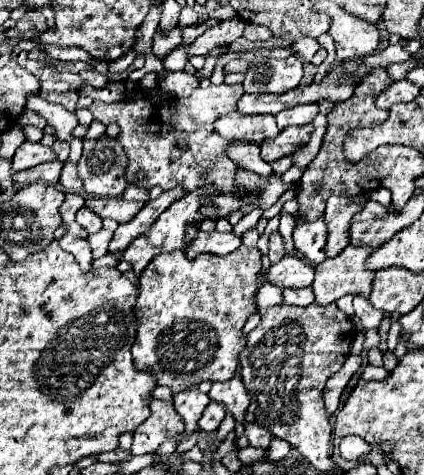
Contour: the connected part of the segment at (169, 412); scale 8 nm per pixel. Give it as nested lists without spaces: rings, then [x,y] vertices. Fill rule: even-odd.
[[[152,400],[150,402],[150,416],[134,430],[132,454],[146,454],[154,452],[164,438],[176,438],[184,432],[184,422],[178,418],[172,402]]]

